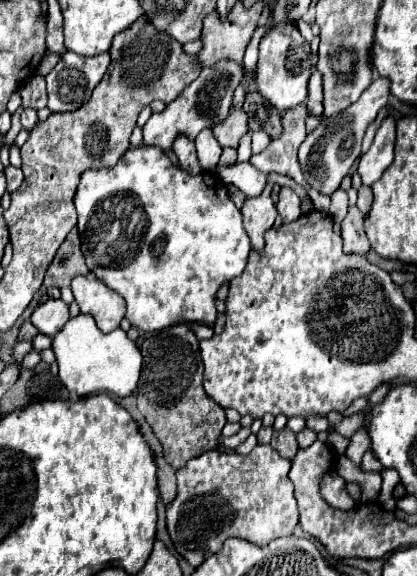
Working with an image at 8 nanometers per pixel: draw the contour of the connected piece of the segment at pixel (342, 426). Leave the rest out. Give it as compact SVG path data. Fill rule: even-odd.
M354 414L354 416L342 418L342 420L334 426L334 430L336 430L336 432L340 432L342 436L350 438L350 436L360 428L360 424L362 424L362 416L360 416L360 414Z

